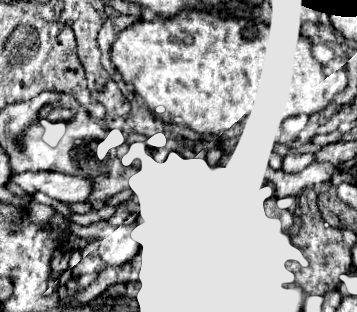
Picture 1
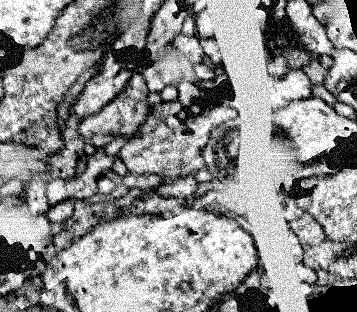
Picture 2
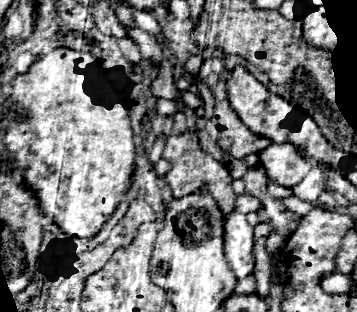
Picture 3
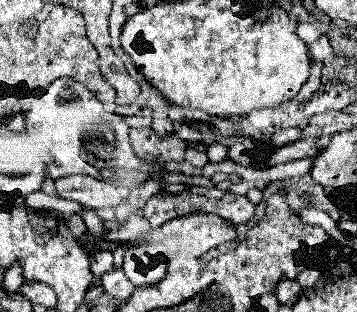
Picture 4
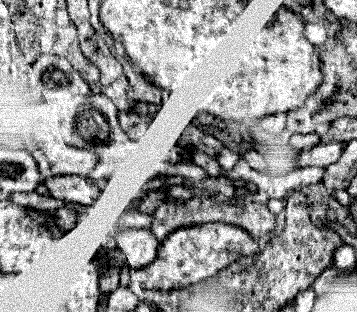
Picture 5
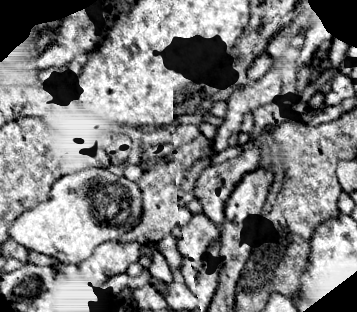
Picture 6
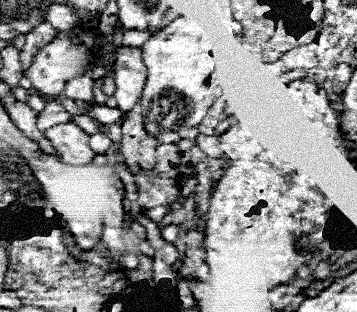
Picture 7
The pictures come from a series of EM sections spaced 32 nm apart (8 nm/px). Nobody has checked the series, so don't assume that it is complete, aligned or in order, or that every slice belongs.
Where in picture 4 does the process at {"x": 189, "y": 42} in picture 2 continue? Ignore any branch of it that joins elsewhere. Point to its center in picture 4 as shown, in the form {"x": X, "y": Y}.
{"x": 116, "y": 283}

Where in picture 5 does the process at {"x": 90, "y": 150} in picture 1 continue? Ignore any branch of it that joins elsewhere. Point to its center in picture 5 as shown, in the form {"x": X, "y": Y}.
{"x": 55, "y": 101}

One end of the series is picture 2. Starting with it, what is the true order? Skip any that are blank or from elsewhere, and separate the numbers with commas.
2, 6, 7, 3, 4, 5, 1

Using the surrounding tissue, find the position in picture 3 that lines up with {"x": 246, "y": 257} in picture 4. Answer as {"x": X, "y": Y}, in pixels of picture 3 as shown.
{"x": 255, "y": 45}

